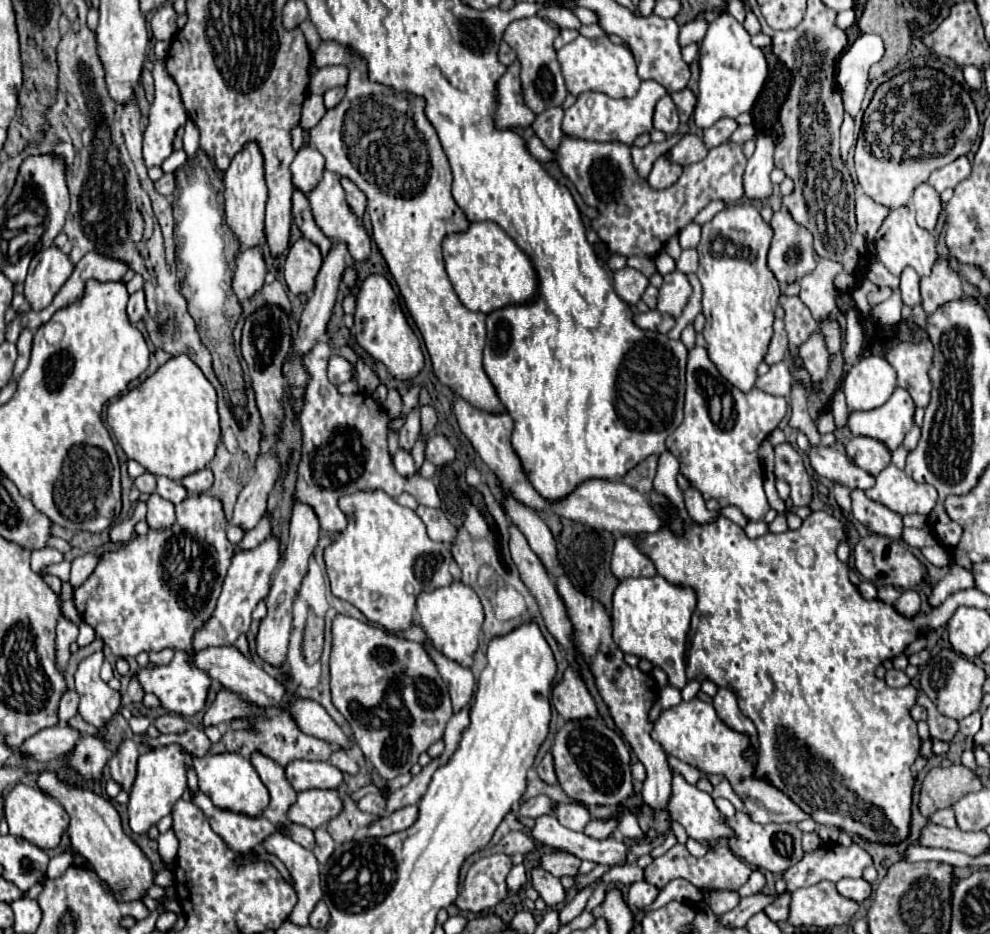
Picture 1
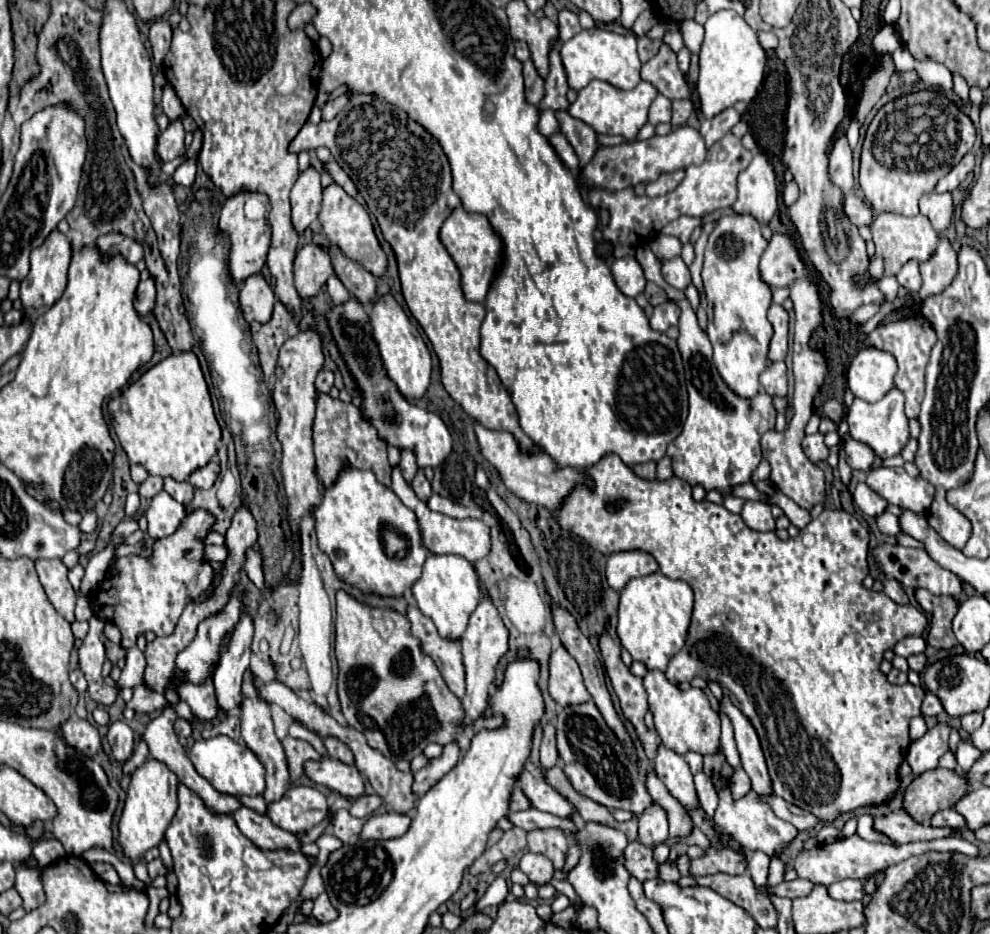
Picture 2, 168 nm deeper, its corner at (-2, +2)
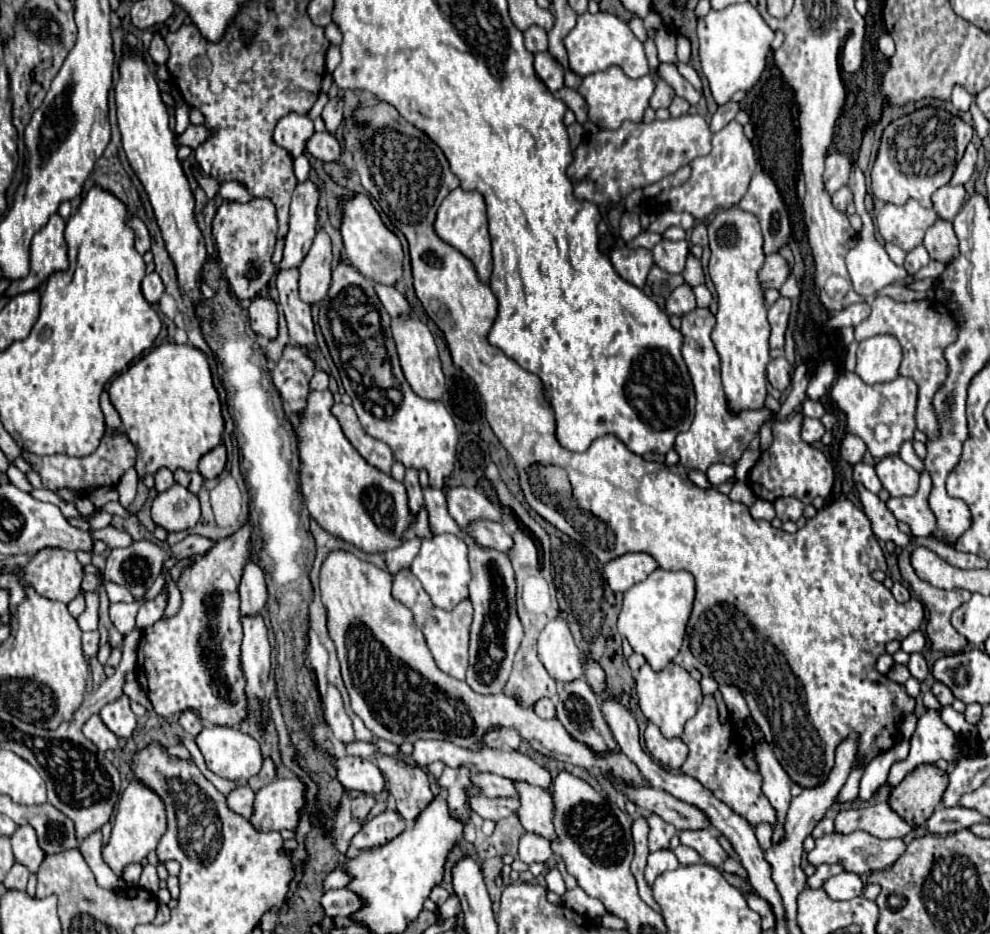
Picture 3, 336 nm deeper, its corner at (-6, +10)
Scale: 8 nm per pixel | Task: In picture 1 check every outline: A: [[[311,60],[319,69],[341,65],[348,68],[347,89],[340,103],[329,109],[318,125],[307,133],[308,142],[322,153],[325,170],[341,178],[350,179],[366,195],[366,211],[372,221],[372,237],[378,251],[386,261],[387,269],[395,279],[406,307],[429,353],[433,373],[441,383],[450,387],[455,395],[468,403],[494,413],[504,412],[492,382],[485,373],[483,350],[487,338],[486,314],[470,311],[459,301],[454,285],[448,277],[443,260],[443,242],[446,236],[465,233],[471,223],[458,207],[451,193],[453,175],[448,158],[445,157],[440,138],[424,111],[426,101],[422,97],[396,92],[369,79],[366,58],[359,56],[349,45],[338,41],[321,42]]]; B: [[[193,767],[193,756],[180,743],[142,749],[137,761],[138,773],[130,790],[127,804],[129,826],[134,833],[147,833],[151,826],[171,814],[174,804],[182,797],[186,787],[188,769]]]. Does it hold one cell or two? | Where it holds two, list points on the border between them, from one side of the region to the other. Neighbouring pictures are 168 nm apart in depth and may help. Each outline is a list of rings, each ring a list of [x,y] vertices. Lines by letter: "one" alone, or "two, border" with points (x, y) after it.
A: one
B: one

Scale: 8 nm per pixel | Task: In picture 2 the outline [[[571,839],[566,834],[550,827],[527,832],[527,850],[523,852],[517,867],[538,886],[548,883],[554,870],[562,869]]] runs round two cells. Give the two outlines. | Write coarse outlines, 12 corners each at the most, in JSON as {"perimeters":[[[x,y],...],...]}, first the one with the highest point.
{"perimeters":[[[550,827],[527,832],[527,852],[562,869],[571,839]],[[525,851],[517,867],[543,886],[555,868],[546,855]]]}

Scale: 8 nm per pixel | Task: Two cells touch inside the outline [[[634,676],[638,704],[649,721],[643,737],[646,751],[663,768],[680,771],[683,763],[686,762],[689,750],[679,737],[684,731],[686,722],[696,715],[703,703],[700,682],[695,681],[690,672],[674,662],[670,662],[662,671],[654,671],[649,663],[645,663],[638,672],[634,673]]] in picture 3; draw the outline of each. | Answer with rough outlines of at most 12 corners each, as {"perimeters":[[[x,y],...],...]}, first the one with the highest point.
{"perimeters":[[[674,662],[645,663],[638,704],[664,737],[679,738],[703,703],[700,682]],[[649,722],[646,751],[663,768],[681,770],[689,753],[682,739],[664,737]]]}

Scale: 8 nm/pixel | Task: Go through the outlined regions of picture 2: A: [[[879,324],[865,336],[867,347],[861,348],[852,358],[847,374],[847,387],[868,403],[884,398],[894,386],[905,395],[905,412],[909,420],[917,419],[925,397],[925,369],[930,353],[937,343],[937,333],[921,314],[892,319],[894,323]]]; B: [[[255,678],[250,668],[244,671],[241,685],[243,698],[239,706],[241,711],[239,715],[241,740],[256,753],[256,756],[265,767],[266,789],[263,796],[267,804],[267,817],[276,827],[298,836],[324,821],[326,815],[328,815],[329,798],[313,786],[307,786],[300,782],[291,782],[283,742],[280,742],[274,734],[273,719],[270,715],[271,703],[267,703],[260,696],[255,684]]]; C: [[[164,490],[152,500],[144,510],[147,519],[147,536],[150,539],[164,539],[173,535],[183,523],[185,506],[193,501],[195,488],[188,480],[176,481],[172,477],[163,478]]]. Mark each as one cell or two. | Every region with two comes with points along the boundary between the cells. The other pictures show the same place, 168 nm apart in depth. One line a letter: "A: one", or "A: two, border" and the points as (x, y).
A: two, border (868, 346), (885, 349), (895, 358), (896, 371), (893, 376), (893, 383), (895, 385)
B: two, border (291, 782), (277, 800), (267, 804)
C: two, border (163, 491), (165, 490), (173, 498), (185, 505)

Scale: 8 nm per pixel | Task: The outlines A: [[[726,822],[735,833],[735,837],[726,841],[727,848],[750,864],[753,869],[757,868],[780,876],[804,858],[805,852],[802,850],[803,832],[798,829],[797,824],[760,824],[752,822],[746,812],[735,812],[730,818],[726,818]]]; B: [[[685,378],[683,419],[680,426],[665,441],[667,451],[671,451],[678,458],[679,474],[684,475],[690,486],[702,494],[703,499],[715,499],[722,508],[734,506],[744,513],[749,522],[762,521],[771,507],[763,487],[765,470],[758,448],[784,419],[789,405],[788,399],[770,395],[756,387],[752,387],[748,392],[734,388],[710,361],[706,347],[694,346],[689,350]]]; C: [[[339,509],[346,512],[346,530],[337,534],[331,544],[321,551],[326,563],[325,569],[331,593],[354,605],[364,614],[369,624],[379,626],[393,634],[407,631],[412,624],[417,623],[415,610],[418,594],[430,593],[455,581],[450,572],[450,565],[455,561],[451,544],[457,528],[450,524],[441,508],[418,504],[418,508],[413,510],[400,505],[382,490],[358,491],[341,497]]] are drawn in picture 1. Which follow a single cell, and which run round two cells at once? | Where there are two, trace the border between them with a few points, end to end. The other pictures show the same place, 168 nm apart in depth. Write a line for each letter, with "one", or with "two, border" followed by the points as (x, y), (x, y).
A: one
B: one
C: two, border (415, 510), (415, 514), (423, 523), (430, 537), (442, 543), (450, 544)

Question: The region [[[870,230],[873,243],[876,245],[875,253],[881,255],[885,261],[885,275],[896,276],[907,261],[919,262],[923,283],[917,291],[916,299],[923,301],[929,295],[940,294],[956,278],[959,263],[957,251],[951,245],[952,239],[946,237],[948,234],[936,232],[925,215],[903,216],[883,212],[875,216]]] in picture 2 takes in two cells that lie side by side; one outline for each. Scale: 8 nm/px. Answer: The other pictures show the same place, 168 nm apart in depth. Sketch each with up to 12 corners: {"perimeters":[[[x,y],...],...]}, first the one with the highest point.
{"perimeters":[[[877,214],[871,223],[885,275],[928,261],[942,233],[925,215]],[[940,236],[928,261],[916,299],[940,294],[959,269],[952,239]]]}

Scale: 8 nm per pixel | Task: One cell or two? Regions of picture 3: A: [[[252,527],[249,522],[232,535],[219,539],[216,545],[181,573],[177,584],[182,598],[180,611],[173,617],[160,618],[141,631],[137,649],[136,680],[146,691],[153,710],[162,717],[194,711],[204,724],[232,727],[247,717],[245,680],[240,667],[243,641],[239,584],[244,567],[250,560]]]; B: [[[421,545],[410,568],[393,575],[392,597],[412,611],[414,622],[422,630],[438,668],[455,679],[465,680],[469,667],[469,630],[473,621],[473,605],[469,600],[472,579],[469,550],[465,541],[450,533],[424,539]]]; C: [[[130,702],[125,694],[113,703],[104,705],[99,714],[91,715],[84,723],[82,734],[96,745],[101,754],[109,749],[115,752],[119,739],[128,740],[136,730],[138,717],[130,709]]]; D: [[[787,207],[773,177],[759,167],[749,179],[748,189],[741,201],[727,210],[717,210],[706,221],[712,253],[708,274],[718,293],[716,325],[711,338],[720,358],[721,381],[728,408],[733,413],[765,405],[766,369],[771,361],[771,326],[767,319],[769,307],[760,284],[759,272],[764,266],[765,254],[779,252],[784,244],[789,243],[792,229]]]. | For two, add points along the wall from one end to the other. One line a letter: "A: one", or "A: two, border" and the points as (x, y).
A: one
B: two, border (410, 568), (409, 570), (435, 606), (450, 610), (466, 598), (468, 599)
C: two, border (99, 714), (102, 722), (119, 738)
D: two, border (728, 209), (739, 208), (755, 216), (760, 227), (763, 251), (765, 253)

